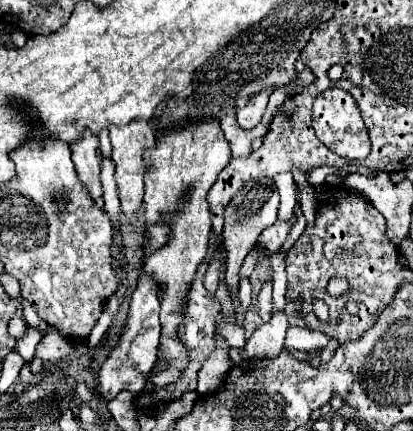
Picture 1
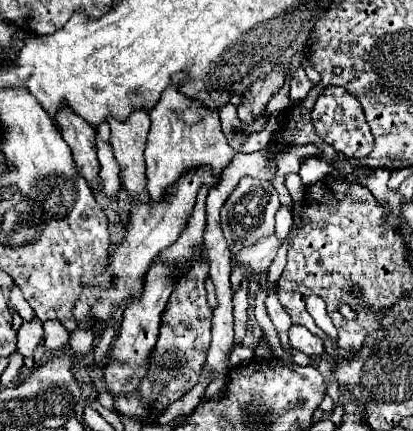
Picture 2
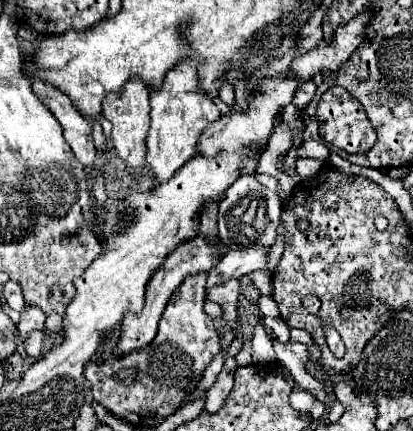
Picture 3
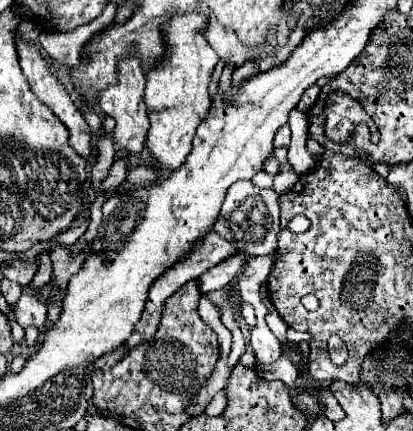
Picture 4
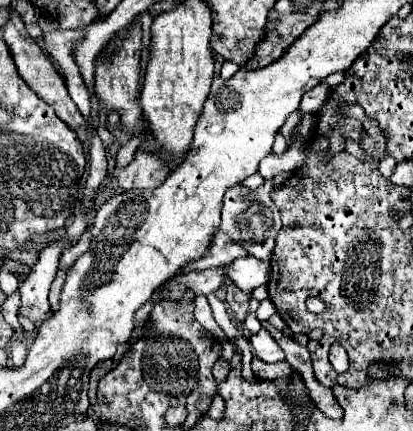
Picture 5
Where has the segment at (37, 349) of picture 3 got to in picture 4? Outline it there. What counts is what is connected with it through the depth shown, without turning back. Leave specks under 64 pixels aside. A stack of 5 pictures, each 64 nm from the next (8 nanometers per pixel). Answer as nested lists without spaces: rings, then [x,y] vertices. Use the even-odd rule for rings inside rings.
[[[28,326],[28,328],[24,329],[25,331],[25,341],[30,350],[33,352],[37,351],[39,347],[39,338],[40,338],[40,331],[38,328],[34,326]]]

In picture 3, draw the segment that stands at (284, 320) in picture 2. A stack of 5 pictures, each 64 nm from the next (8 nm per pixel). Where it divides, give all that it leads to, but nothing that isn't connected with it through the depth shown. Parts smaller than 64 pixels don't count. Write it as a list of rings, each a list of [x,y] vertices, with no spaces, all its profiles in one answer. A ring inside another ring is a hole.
[[[262,296],[258,300],[258,306],[260,306],[260,314],[264,316],[270,316],[270,318],[276,318],[276,320],[282,320],[278,308],[276,308],[276,302],[272,300],[272,296]]]

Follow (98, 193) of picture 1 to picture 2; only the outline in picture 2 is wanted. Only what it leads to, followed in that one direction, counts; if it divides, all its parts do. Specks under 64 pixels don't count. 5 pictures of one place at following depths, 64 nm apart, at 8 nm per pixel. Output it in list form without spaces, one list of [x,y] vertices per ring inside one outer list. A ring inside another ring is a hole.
[[[64,110],[58,114],[58,124],[64,140],[72,148],[72,158],[76,162],[80,176],[84,176],[86,182],[92,188],[96,188],[98,170],[100,170],[98,156],[96,156],[96,130],[80,116],[72,114],[70,110]]]

